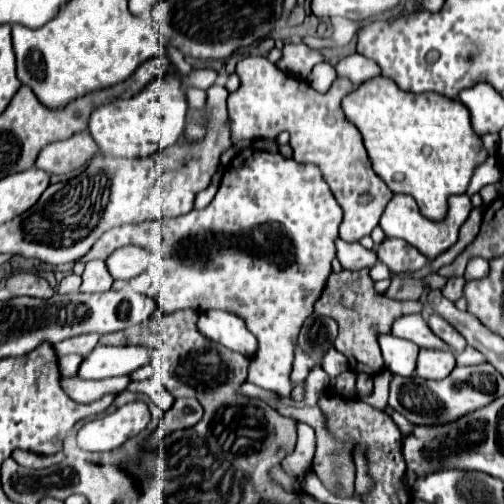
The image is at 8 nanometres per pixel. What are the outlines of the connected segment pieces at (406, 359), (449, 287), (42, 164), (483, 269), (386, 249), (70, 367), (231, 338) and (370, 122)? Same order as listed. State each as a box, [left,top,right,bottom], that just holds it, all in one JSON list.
[[377,334,419,376],[441,278,465,302],[35,132,99,174],[465,258,489,280],[377,238,429,272],[59,354,83,376],[197,310,257,358],[343,76,489,220]]

